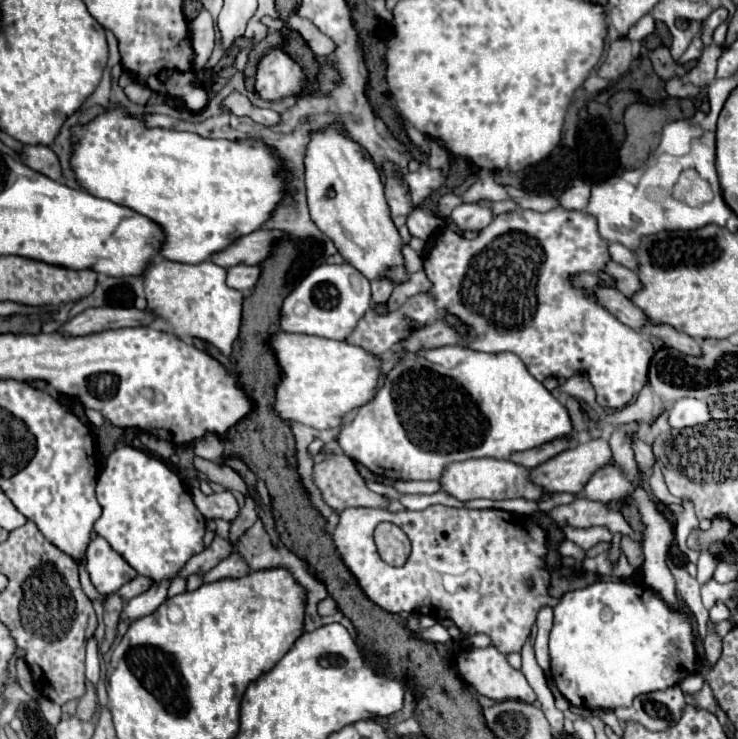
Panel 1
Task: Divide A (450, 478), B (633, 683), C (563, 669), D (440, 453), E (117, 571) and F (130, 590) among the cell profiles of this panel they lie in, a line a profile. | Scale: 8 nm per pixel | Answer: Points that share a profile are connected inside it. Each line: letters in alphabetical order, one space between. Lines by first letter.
A
B C
D
E
F

